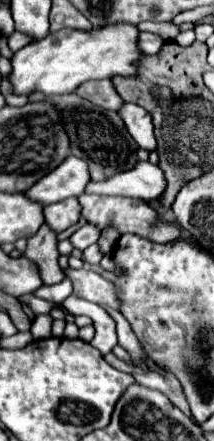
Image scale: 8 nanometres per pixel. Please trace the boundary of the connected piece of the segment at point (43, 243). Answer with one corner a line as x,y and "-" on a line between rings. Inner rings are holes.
43,224
39,228
39,232
27,240
25,256
37,264
43,284
51,286
65,278
63,270
57,264
57,258
59,258
57,236
55,236
55,232
51,232
51,228
47,228
47,224

